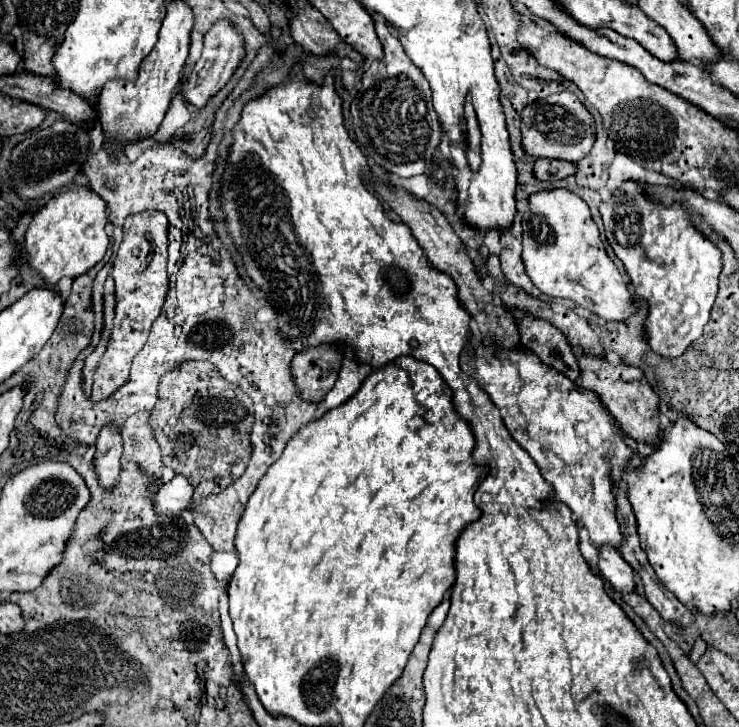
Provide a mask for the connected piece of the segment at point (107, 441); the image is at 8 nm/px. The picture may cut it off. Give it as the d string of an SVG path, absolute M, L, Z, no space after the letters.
M105 424L97 436L95 442L95 468L99 474L99 480L105 488L111 488L117 482L117 476L121 472L121 452L123 452L123 440L121 432L113 424Z

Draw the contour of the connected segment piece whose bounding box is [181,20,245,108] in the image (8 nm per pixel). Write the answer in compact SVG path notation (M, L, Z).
M217 20L207 30L207 34L203 36L203 52L201 52L199 60L195 62L195 66L193 66L189 78L187 78L187 84L181 92L183 100L187 104L193 104L195 108L205 108L209 98L213 98L231 80L233 72L239 68L243 58L245 58L245 40L243 40L243 36L227 20Z

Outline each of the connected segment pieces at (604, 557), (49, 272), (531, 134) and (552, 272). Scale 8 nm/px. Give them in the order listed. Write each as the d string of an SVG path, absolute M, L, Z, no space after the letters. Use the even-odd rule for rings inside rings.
M607 544L599 548L597 568L603 574L603 578L609 580L611 586L617 592L631 592L631 590L635 590L633 568L623 560L623 556L615 548L609 548Z
M85 186L61 190L35 214L25 232L25 252L29 254L29 266L41 272L49 286L55 286L63 276L81 276L107 252L107 222L107 204L99 194Z
M559 92L551 94L547 98L535 100L533 104L525 106L521 112L521 148L537 156L533 176L537 180L549 180L549 168L555 170L555 178L567 178L577 172L573 166L577 160L585 158L595 144L595 120L591 112L577 100L571 92ZM545 158L557 158L557 160L545 160ZM567 160L567 162L561 162ZM573 162L573 164L569 164Z
M543 190L529 198L529 210L523 216L523 262L533 284L549 296L569 298L615 322L637 312L623 276L601 244L587 204L569 190Z

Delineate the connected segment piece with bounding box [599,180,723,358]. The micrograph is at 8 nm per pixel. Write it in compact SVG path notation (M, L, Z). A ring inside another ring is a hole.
M625 180L609 200L599 204L599 212L607 242L625 264L635 294L649 304L645 324L649 346L665 358L677 358L709 322L723 258L721 250L693 226L689 212L679 202L665 206L645 194L639 182Z

